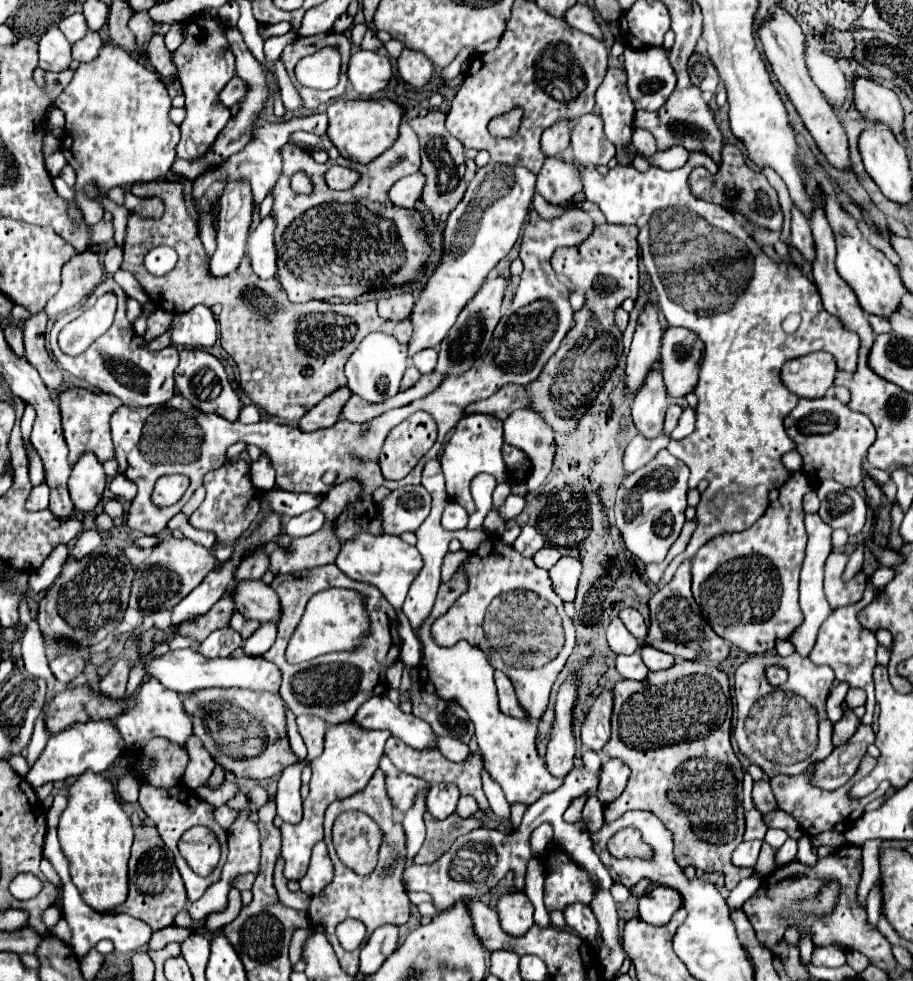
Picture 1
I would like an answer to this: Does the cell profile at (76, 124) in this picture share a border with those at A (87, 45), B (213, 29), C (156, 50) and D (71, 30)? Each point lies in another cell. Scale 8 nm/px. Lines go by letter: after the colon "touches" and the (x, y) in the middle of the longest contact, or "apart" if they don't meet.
A: touches (95, 57)
B: touches (179, 140)
C: touches (156, 72)
D: apart

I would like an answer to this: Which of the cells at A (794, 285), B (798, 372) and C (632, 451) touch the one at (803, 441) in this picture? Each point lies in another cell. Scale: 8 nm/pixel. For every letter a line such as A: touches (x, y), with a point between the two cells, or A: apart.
A: touches (784, 426)
B: touches (811, 398)
C: apart

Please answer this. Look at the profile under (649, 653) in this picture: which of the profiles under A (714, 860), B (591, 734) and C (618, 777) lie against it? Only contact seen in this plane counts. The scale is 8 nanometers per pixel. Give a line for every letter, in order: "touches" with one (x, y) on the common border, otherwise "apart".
A: touches (664, 668)
B: apart
C: apart

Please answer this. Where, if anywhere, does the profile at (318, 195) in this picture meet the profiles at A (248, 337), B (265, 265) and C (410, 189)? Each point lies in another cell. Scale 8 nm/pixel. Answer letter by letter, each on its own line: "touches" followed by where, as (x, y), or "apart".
A: touches (298, 303)
B: touches (274, 244)
C: touches (396, 182)

